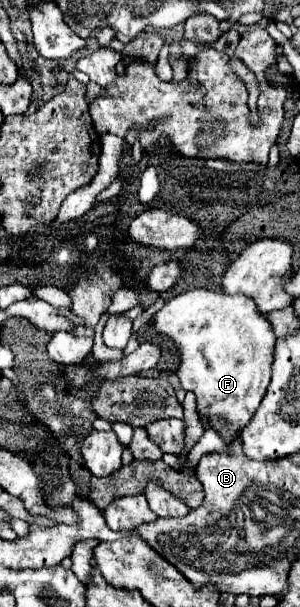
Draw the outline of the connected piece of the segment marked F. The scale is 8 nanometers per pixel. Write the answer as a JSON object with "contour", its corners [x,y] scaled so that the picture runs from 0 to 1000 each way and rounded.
{"contour":[[[643,476],[563,493],[543,509],[510,519],[503,539],[583,568],[597,588],[590,621],[617,644],[643,644],[657,651],[657,677],[717,694],[750,694],[757,700],[717,697],[710,707],[730,710],[743,723],[770,727],[790,710],[837,694],[903,628],[910,572],[923,555],[890,519],[863,512],[857,499],[843,493],[823,493],[817,486],[750,486],[690,476]]]}

